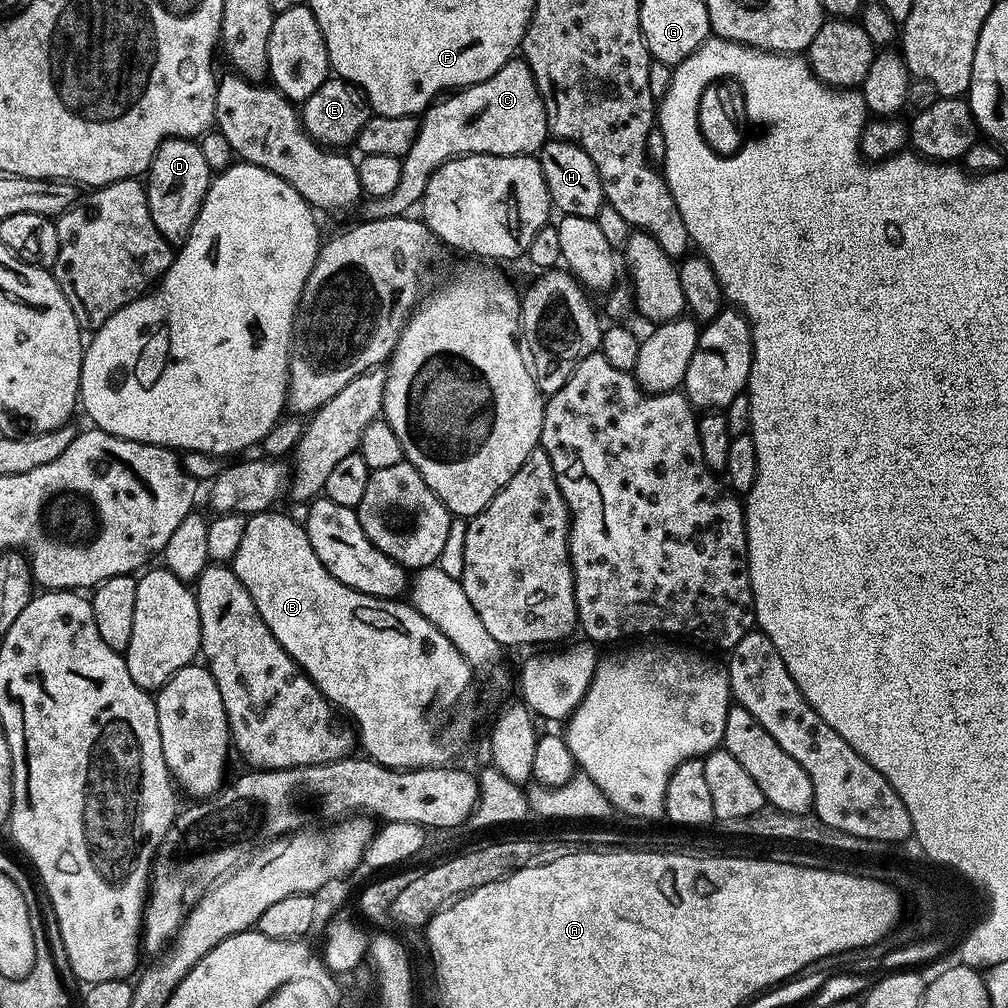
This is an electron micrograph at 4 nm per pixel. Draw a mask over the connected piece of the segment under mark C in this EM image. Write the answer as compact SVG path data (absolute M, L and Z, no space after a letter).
M513 58L498 70L489 80L481 84L471 84L469 88L461 88L437 99L428 105L426 111L419 117L420 129L416 135L414 146L401 159L401 181L390 194L385 197L369 199L363 205L363 215L367 219L390 218L411 213L412 207L419 205L424 199L426 182L430 182L430 174L438 170L448 160L456 156L473 156L474 154L490 154L491 156L527 156L539 153L540 147L550 138L546 106L540 96L538 86L534 82L534 74L523 58Z

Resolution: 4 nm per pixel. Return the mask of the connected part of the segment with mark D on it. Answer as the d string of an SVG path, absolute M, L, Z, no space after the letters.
M183 136L164 140L158 146L152 165L146 173L150 218L154 218L154 226L160 231L162 238L166 238L173 246L186 242L214 175L213 169L208 169L207 154L196 144L199 143L195 139Z

